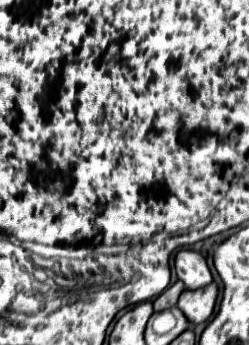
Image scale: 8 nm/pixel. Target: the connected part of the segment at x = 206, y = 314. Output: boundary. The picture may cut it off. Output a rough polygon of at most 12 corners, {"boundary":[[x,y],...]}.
{"boundary":[[218,285],[184,291],[178,307],[190,323],[212,317]]}

